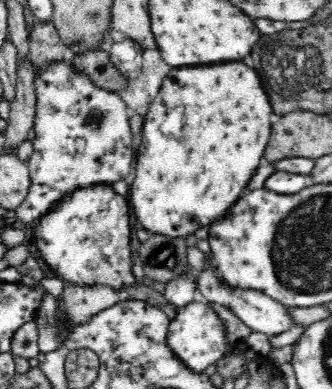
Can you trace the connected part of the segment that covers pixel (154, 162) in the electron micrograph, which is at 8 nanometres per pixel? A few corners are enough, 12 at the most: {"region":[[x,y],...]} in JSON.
{"region":[[245,64],[175,68],[127,200],[150,234],[227,218],[273,112]]}

